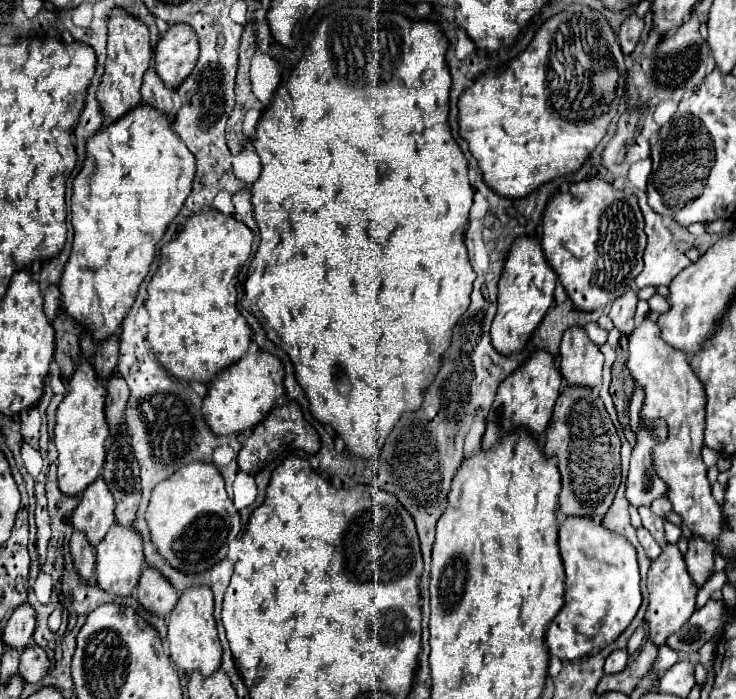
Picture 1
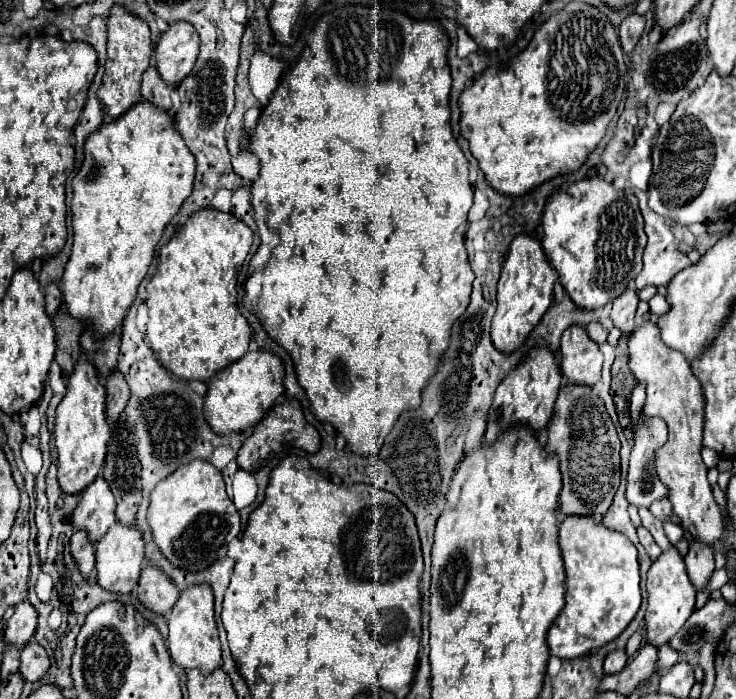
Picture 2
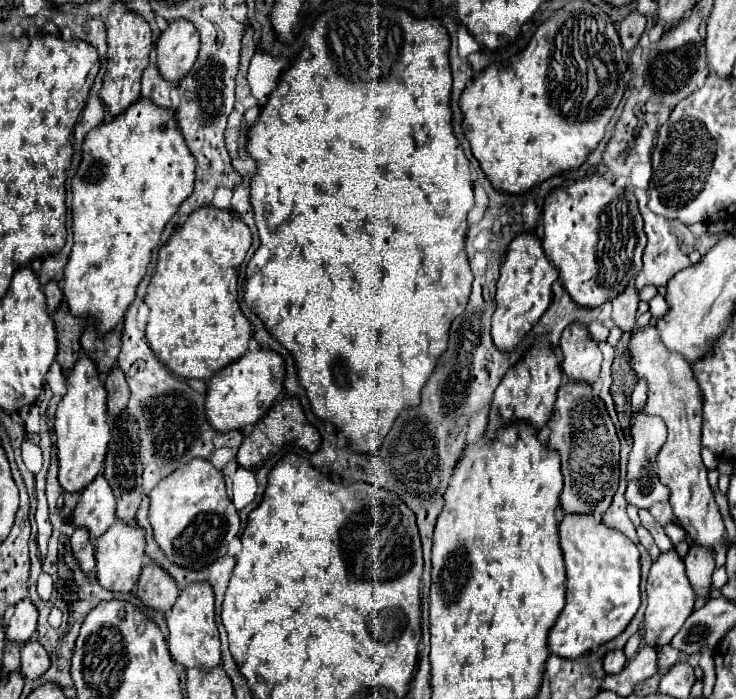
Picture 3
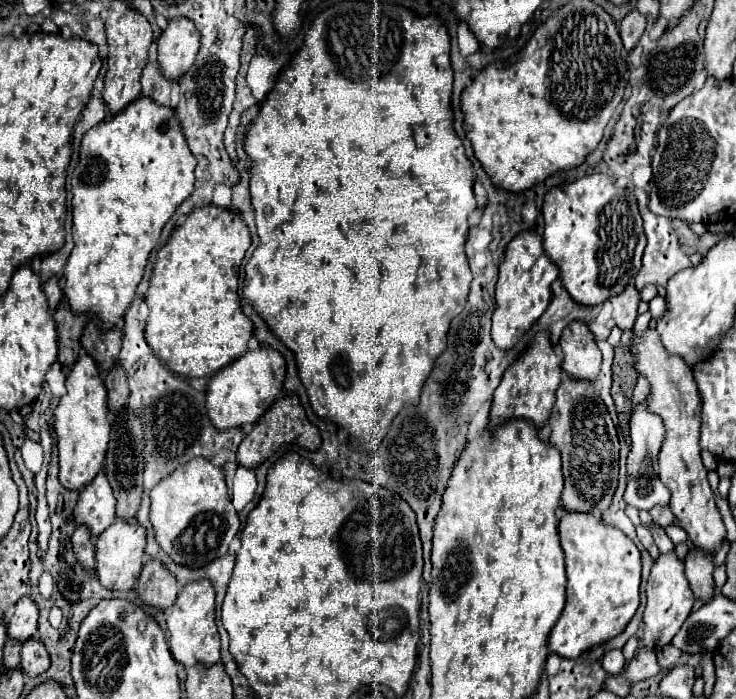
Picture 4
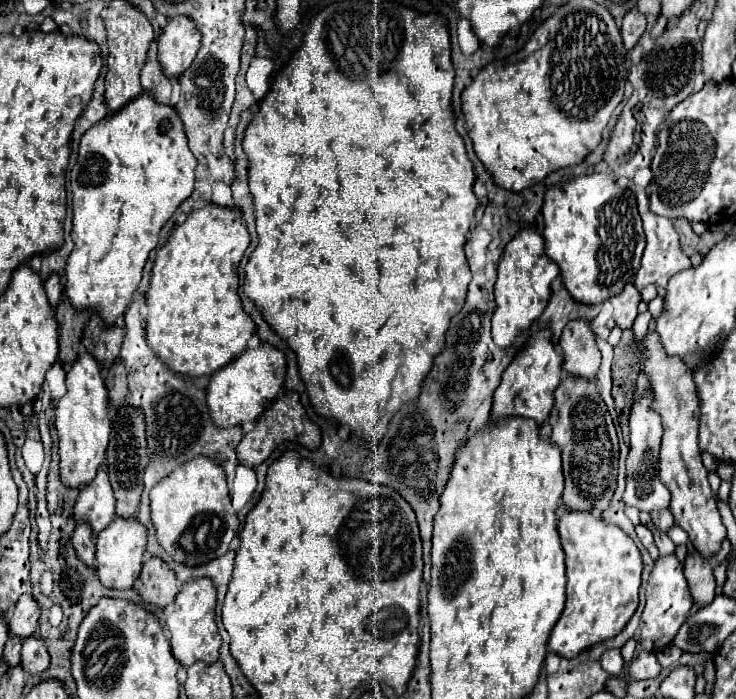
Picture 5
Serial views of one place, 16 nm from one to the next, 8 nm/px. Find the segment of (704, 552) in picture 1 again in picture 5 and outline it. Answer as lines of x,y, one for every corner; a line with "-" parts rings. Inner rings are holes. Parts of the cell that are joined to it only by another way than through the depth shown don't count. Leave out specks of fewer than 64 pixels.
692,552
686,558
684,564
684,576
688,580
688,590
692,592
692,600
698,608
708,606
708,602
714,600
714,576
712,576
712,564
704,564
704,560
700,560
700,556
696,556
696,552

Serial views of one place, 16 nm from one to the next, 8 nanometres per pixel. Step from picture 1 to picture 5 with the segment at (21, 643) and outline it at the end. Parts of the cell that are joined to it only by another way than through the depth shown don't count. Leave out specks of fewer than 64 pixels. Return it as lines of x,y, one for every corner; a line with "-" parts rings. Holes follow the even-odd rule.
28,592
26,596
20,596
16,602
14,616
8,622
10,636
32,636
38,630
38,618
40,618
40,606
34,600
34,596

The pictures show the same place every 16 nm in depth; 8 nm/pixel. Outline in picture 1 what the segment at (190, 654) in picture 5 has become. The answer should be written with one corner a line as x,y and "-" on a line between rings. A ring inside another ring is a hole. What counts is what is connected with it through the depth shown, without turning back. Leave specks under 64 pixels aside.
192,586
182,592
174,610
168,614
168,644
170,644
170,658
184,672
200,670
204,676
208,676
220,668
222,646
218,640
214,620
214,596
208,586

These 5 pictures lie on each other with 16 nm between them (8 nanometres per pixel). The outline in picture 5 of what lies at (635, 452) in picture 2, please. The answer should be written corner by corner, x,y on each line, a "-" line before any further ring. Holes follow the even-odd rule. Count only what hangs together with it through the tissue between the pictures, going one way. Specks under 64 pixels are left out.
648,388
634,404
630,412
630,452
626,458
626,490
624,502
628,506
638,508
640,512
654,512
668,508
670,492
662,484
658,474
660,460
660,440
662,440
662,422
660,416
652,410
652,390

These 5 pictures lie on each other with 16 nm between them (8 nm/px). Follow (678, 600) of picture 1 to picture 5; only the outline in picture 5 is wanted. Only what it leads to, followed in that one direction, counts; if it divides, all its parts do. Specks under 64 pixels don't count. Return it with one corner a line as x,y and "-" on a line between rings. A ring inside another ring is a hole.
676,556
658,558
656,566
650,574
648,586
646,586
646,608
640,616
640,630
638,630
638,648
648,652
660,652
664,646
672,644
674,636
678,634
686,614
692,608
692,596
688,592
688,584
682,572
682,564
676,560

